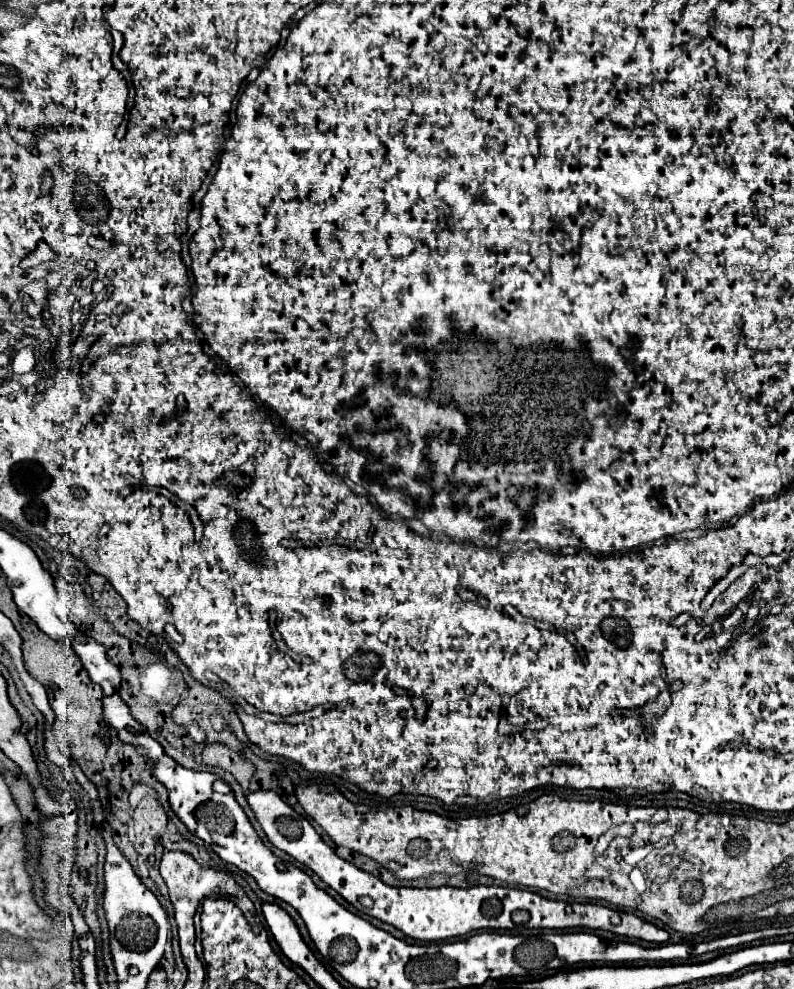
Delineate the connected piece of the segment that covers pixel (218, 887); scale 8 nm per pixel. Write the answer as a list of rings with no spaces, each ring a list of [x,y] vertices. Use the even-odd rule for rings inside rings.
[[[163,851],[163,857],[159,861],[159,873],[163,881],[169,887],[169,899],[175,907],[175,920],[178,926],[179,941],[187,941],[183,946],[192,948],[195,945],[195,927],[193,917],[199,907],[199,903],[207,897],[233,897],[233,895],[245,895],[245,891],[237,885],[233,877],[229,877],[223,871],[211,869],[211,867],[201,867],[189,853],[185,851]],[[163,867],[167,867],[167,873],[163,873]]]

